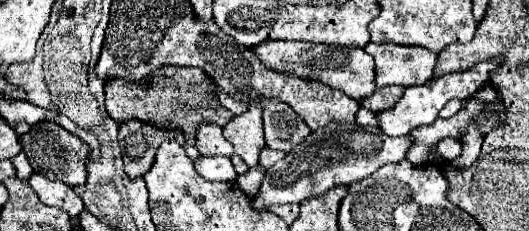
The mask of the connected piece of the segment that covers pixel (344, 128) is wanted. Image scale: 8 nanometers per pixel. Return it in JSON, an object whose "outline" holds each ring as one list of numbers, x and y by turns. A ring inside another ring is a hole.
{"outline":[[331,122,331,124,327,124,327,128,319,128,319,130,311,132,307,136,307,140,303,140,303,144,297,144,283,160,279,160,275,166,271,166,267,170,263,186,257,192,257,196,253,198,253,208,259,210,259,208,265,208,269,204,291,204,291,202,301,204,303,200,307,200,311,196,325,194,333,186,347,186,347,184,359,182,365,176,369,176,371,172,379,170,383,164,405,160,409,148,411,148,409,136,391,138,375,126,359,126,357,122,353,122,353,124,351,122]]}

